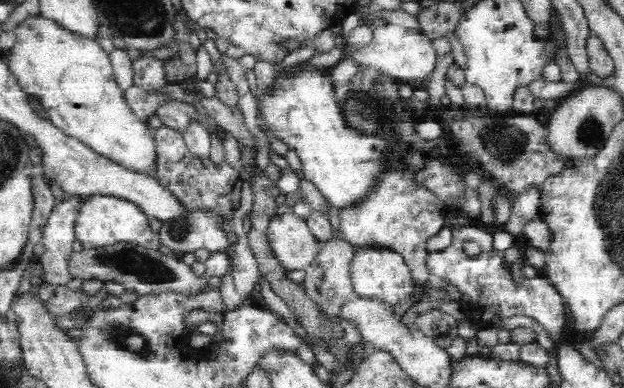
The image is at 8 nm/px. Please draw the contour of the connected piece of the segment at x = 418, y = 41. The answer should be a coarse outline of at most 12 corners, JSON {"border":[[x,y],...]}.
{"border":[[409,28],[374,29],[347,56],[398,84],[423,89],[437,66],[431,40]]}

